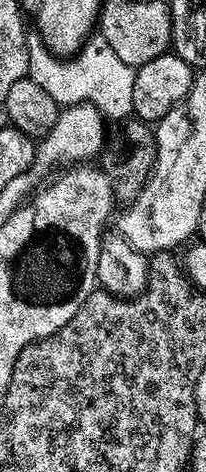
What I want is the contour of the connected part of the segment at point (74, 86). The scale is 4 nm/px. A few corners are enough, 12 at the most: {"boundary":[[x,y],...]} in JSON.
{"boundary":[[27,37],[27,77],[57,105],[133,114],[134,67],[90,37],[59,58]]}

